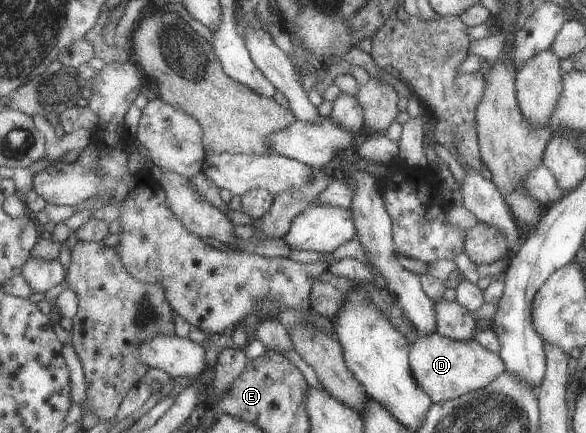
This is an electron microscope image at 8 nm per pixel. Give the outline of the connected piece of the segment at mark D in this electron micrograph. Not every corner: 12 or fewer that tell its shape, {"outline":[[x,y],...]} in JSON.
{"outline":[[436,331],[411,343],[409,367],[432,403],[481,390],[507,365]]}

